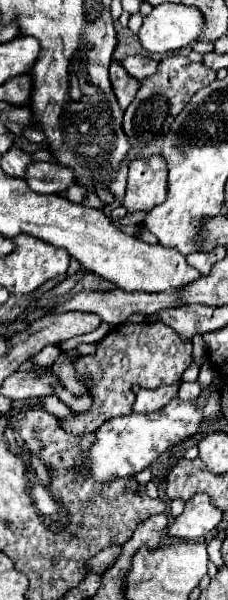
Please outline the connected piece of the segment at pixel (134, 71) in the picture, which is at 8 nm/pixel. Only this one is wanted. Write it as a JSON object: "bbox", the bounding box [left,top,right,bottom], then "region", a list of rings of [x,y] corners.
{"bbox":[122,54,158,80],"region":[[[138,54],[138,56],[126,56],[126,60],[122,60],[122,66],[136,80],[144,80],[146,76],[152,76],[156,72],[158,62],[150,56],[140,56]]]}

